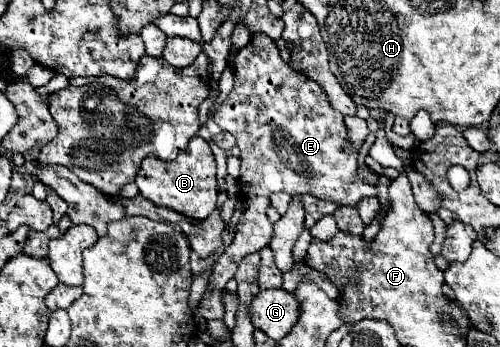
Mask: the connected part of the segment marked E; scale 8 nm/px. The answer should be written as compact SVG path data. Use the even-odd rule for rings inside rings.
M252 34L248 46L234 58L234 88L214 114L214 122L236 138L240 148L240 188L244 212L236 224L234 242L214 264L210 288L224 288L242 258L270 244L272 226L266 216L270 194L312 194L338 206L358 206L362 198L378 196L376 186L358 178L358 152L348 142L342 114L326 100L324 90L292 70L266 34Z

